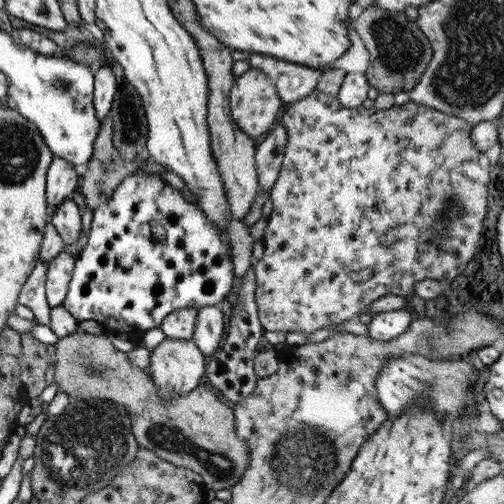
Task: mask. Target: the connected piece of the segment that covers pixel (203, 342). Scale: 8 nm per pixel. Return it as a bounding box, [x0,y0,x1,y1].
[192,306,226,356]

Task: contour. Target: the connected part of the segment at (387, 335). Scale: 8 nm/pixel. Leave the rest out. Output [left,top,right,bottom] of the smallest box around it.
[367,309,411,341]

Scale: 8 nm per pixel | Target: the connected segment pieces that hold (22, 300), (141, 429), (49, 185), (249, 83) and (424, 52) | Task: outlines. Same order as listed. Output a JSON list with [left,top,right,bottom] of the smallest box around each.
[[17,260,50,326],[53,330,249,490],[45,157,78,215],[229,68,284,142],[352,5,432,96]]

